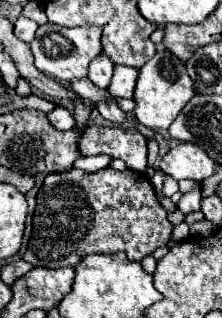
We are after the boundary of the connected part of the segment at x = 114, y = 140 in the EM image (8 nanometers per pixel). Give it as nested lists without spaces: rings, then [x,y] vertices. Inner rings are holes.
[[[86,126],[80,138],[80,152],[82,156],[108,154],[124,160],[136,172],[146,170],[146,138],[136,128]]]

